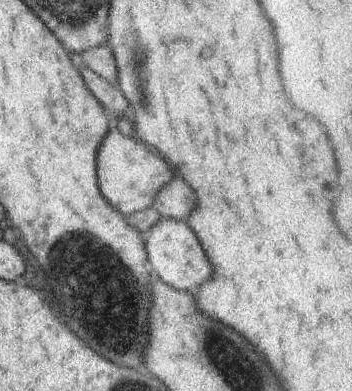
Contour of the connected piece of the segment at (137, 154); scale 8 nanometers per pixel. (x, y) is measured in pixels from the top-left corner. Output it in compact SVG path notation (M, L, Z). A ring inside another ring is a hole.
M118 129L105 134L97 154L97 182L103 198L123 216L151 208L155 194L171 180L173 172L159 154L149 152L143 144L138 144L132 136L123 135Z

